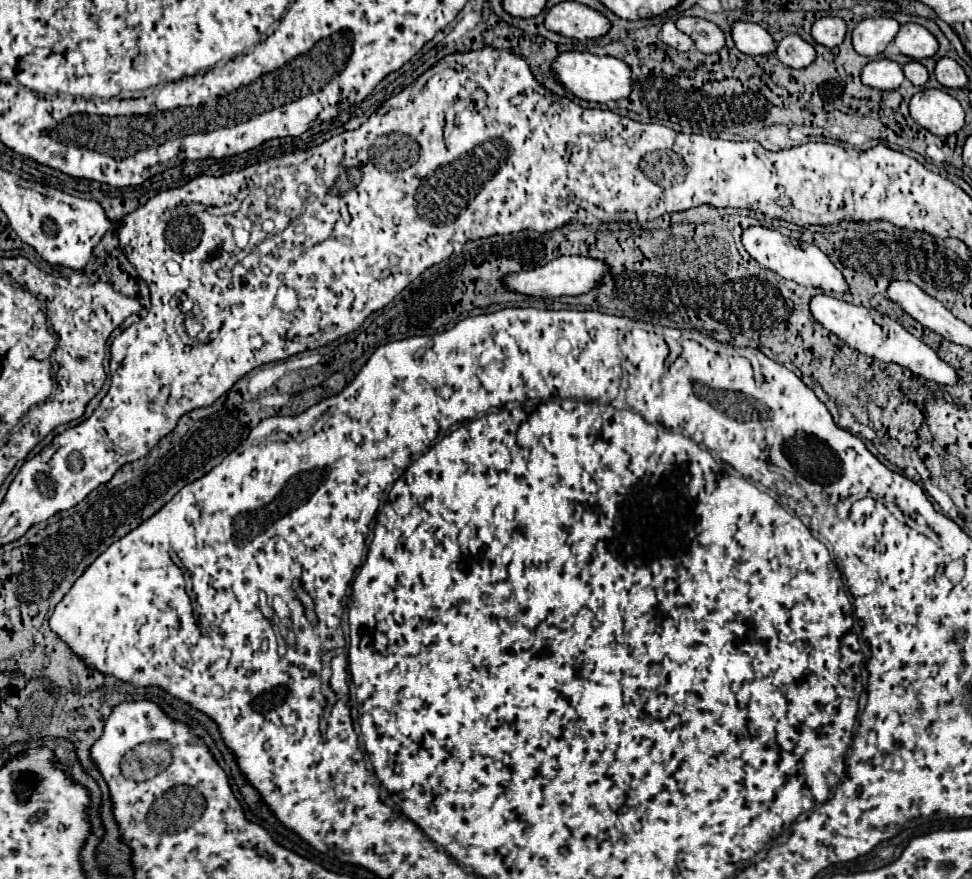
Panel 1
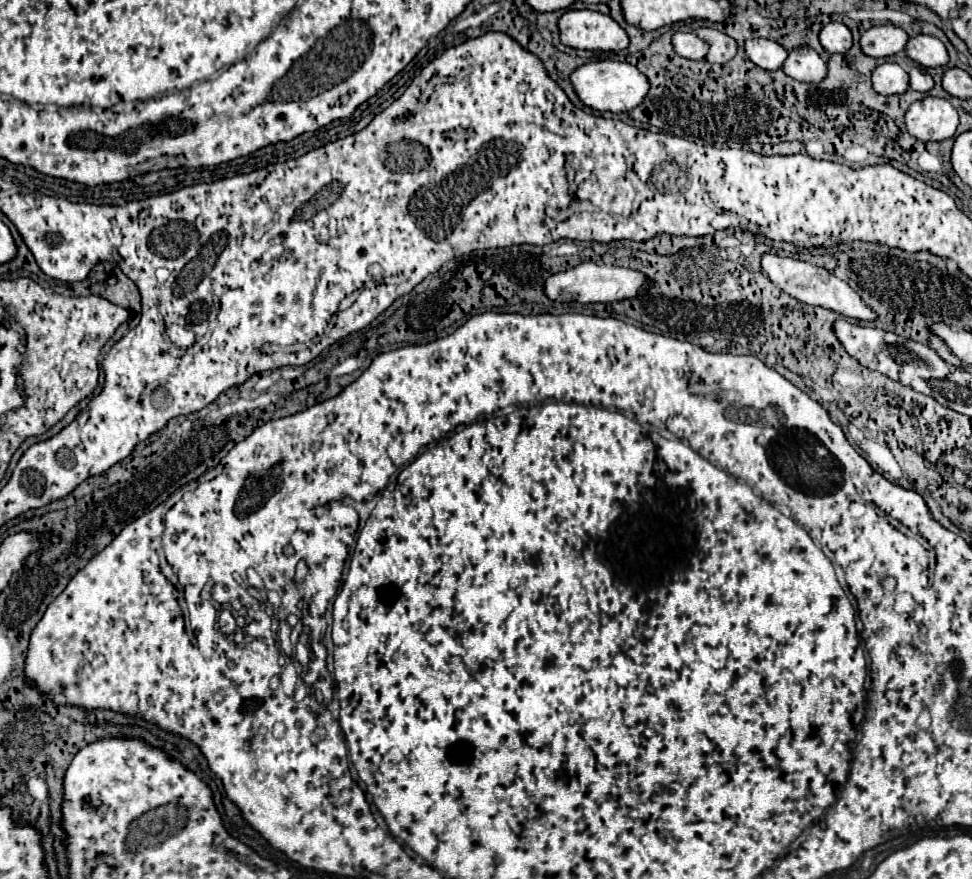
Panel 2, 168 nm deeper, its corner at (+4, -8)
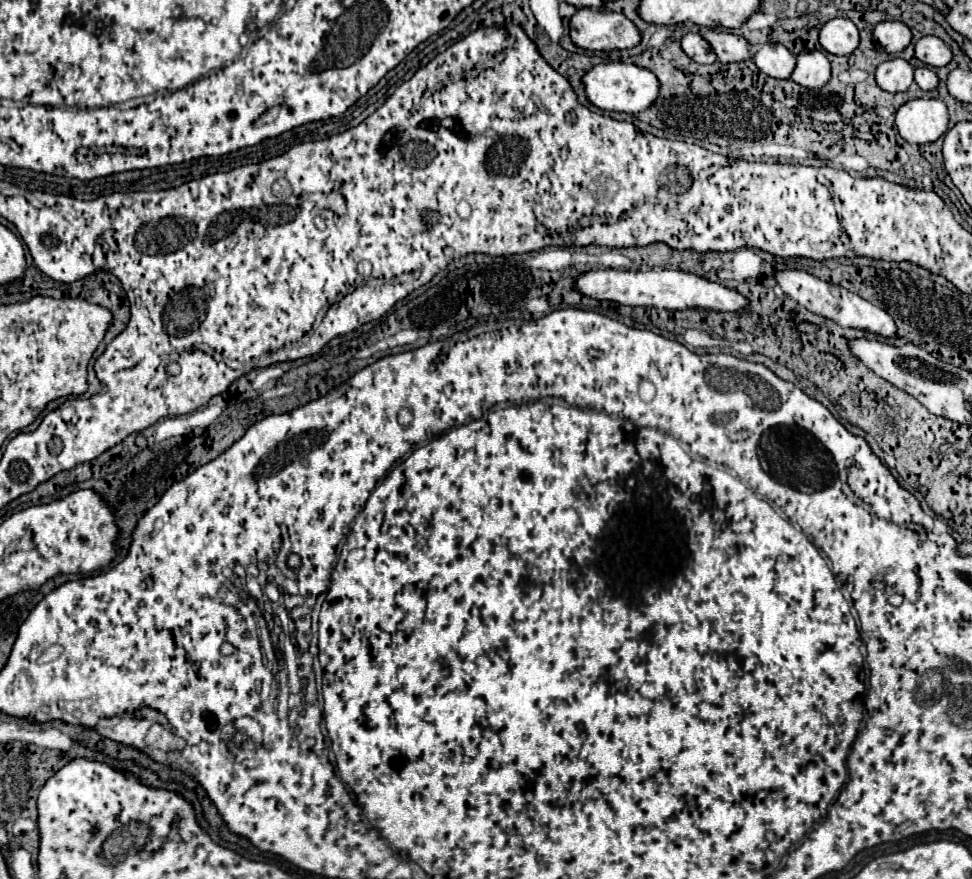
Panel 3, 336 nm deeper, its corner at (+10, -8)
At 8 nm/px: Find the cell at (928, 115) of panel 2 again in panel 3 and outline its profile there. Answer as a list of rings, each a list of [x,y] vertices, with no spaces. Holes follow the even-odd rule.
[[[910,100],[896,112],[896,128],[910,144],[932,144],[948,130],[948,108],[942,100]]]

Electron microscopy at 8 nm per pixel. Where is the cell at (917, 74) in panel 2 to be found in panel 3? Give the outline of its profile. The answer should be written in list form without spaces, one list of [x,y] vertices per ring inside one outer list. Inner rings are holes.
[[[916,68],[914,72],[914,82],[922,90],[934,90],[938,86],[938,76],[930,68]]]

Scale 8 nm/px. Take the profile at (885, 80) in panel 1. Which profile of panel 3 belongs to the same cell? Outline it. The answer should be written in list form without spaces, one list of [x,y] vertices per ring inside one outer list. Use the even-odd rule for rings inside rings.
[[[892,58],[876,68],[876,84],[886,92],[904,92],[914,82],[914,68],[902,60]]]

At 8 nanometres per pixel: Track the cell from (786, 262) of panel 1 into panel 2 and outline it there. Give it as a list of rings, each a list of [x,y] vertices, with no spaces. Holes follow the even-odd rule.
[[[764,254],[762,258],[762,270],[764,274],[774,282],[778,284],[786,294],[790,294],[792,298],[804,302],[804,304],[810,304],[810,306],[822,306],[822,308],[828,308],[828,310],[834,310],[846,318],[856,318],[856,320],[876,320],[874,316],[874,310],[868,308],[862,298],[840,278],[836,278],[832,272],[820,268],[820,266],[814,266],[810,262],[802,262],[802,260],[796,260],[796,258],[782,258],[778,254]]]

